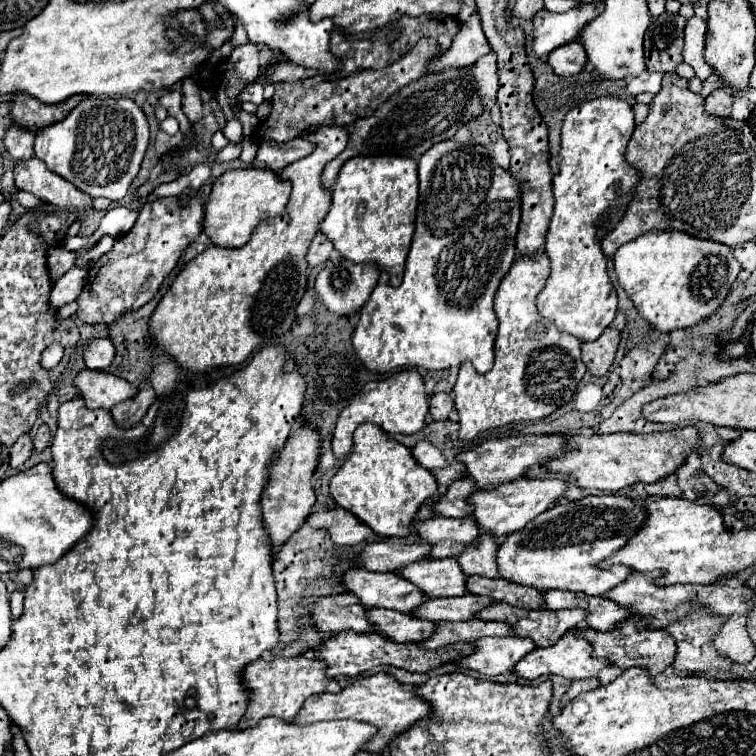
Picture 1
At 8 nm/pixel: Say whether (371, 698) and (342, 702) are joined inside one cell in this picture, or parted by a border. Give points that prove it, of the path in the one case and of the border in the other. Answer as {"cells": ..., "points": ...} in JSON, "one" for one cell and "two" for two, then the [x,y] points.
{"cells":"one","points":[[343,704]]}

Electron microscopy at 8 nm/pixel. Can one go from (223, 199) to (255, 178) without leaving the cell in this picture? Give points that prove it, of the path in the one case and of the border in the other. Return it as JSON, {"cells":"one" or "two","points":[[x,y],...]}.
{"cells":"one","points":[[239,185]]}

